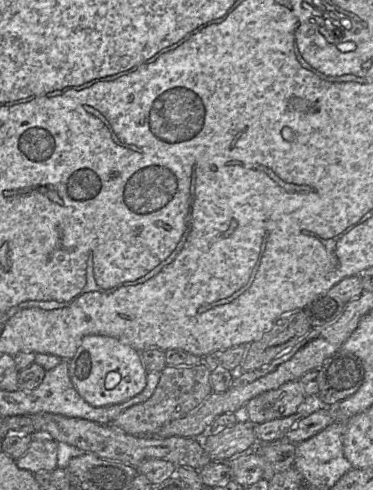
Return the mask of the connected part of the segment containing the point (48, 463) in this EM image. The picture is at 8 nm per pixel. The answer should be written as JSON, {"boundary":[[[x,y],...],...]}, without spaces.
{"boundary":[[[53,439],[33,440],[26,453],[15,460],[18,468],[37,473],[58,468],[59,444]]]}

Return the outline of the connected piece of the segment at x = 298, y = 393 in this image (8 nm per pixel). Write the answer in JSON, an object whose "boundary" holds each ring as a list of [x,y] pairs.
{"boundary":[[[290,381],[251,399],[244,407],[248,421],[257,425],[297,413],[305,398],[300,381]]]}

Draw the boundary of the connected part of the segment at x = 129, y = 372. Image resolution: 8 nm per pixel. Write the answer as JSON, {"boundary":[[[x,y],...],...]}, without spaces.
{"boundary":[[[84,336],[68,365],[69,376],[76,391],[94,407],[126,402],[140,394],[147,384],[148,372],[143,365],[140,352],[111,336]]]}

